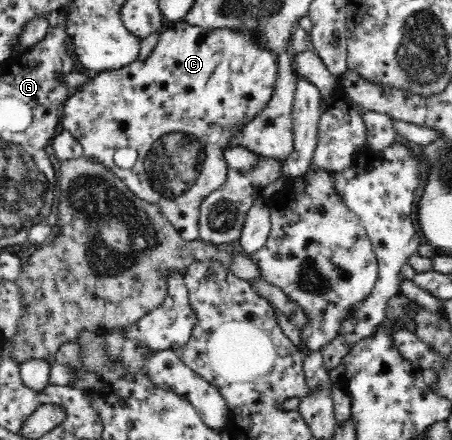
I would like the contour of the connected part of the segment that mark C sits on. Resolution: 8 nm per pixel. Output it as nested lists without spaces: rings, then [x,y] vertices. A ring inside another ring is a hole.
[[[175,22],[170,23],[167,29],[161,33],[157,45],[149,57],[145,57],[142,62],[141,59],[137,58],[128,64],[120,69],[101,71],[99,75],[95,75],[93,79],[89,78],[87,83],[74,89],[63,102],[60,111],[60,125],[63,125],[63,129],[70,131],[71,135],[77,139],[83,147],[84,156],[87,159],[92,159],[109,168],[139,198],[147,200],[149,203],[159,204],[163,214],[169,218],[169,222],[173,224],[179,235],[184,240],[194,243],[200,239],[201,203],[210,193],[217,191],[225,183],[228,163],[224,158],[224,151],[227,150],[227,141],[229,141],[230,135],[236,132],[247,120],[250,120],[264,106],[271,95],[273,85],[275,85],[275,75],[277,75],[275,55],[261,50],[261,46],[255,40],[251,40],[251,36],[247,36],[247,34],[235,34],[227,28],[225,30],[203,30],[201,27]],[[121,148],[131,148],[137,151],[138,158],[130,169],[121,168],[114,162],[114,154]]]

